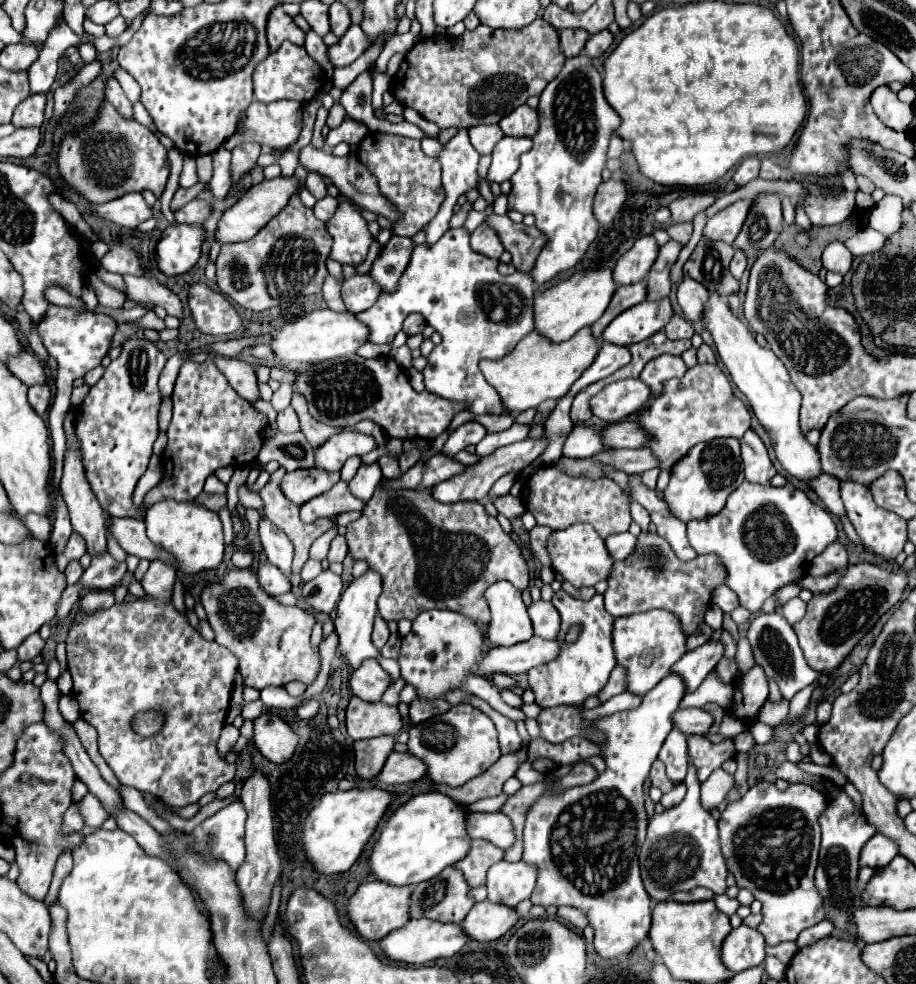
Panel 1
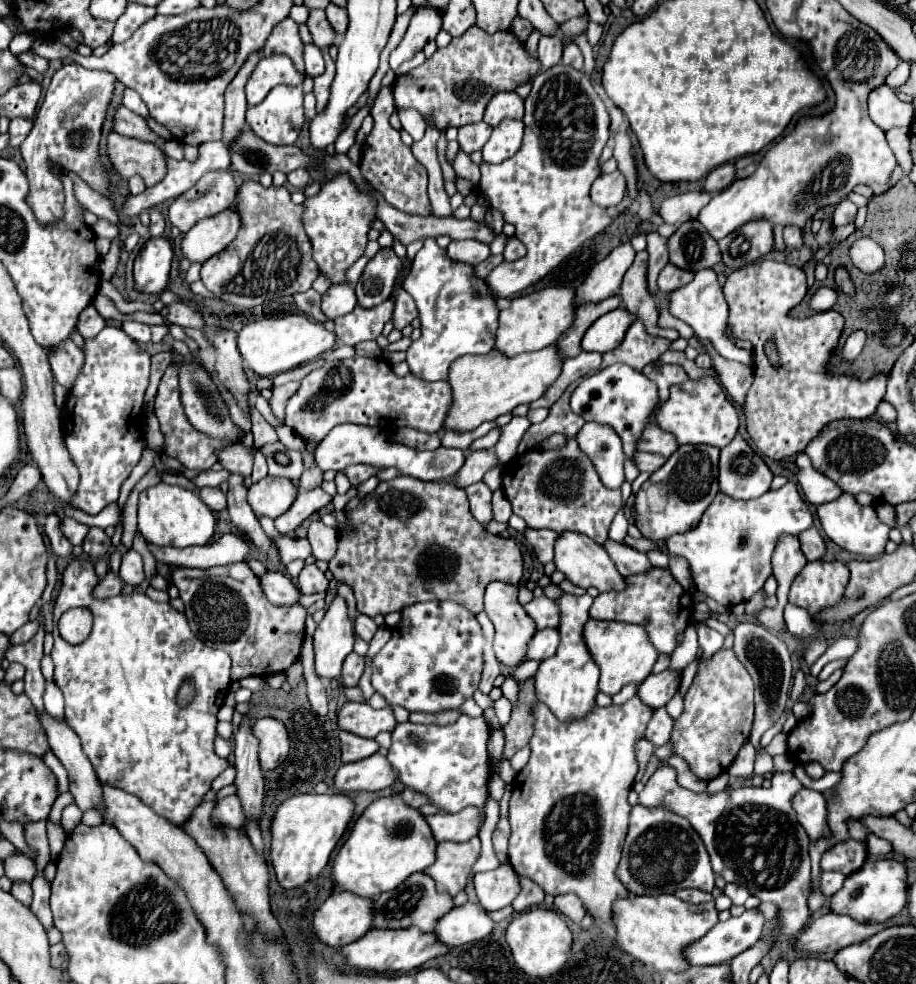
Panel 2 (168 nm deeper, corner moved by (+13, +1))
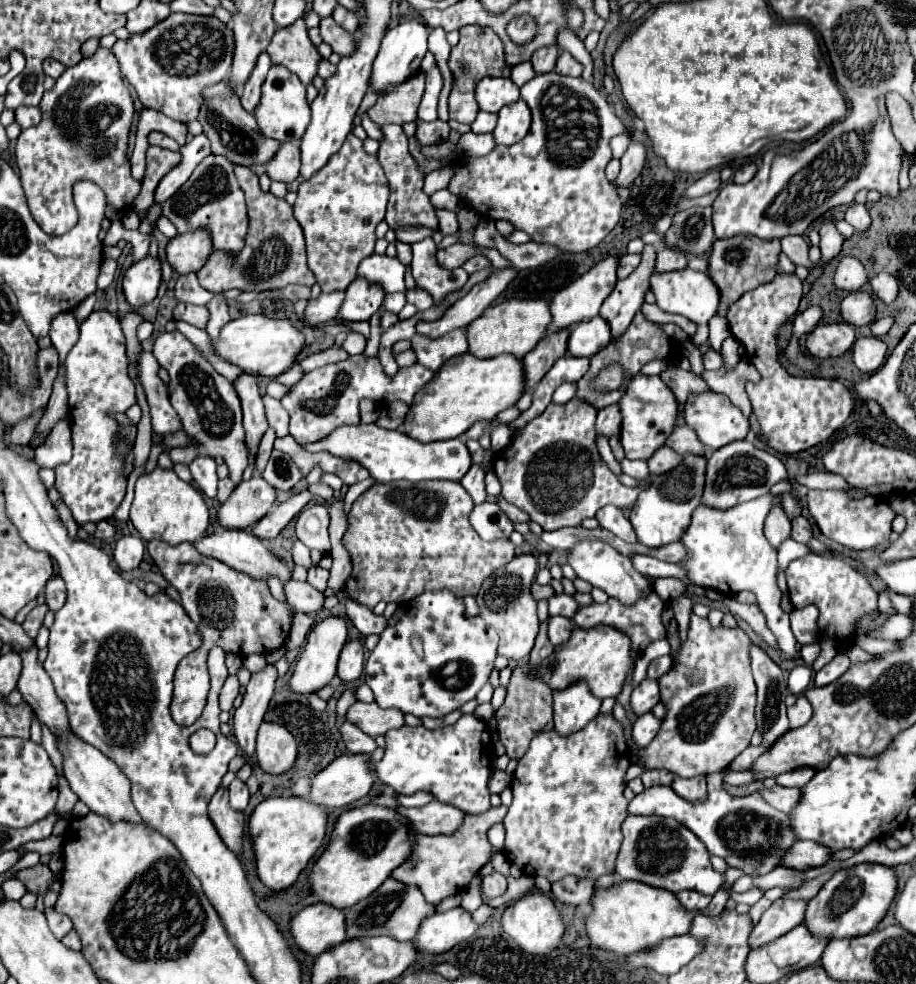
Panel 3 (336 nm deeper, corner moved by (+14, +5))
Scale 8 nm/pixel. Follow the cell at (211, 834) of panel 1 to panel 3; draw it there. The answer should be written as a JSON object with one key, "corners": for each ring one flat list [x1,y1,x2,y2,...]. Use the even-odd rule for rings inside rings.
{"corners":[[236,778,228,786,228,790,230,790,230,806,236,808,236,810,244,810,248,806,248,798,250,798,250,792,248,792,246,782,242,782,242,780]]}

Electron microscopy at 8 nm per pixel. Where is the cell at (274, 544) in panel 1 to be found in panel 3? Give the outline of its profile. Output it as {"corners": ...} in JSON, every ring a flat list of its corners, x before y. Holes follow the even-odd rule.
{"corners":[[178,330,160,334,154,340,152,354,156,356,158,364,170,374,170,402,182,420,182,430,192,438,190,446,168,450,172,462,190,464,201,455,212,458,222,456,230,468,230,478,234,482,242,482,242,472,248,466,248,452,244,444,240,398,234,384,220,376,212,368,212,364,198,352,198,348,188,342]]}

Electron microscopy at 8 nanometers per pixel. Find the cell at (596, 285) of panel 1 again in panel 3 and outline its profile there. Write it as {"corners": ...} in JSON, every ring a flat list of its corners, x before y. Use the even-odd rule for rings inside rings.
{"corners":[[506,300,498,306,486,308,482,316,466,328,468,352,478,358,494,358,498,354,522,358,542,340,542,332,546,332,546,324,550,324,550,310,546,304,548,302,544,300]]}

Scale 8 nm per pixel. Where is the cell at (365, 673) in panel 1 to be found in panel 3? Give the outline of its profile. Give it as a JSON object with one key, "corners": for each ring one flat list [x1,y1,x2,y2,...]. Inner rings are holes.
{"corners":[[348,640,340,652,338,676,344,682,354,682,364,670,364,644,360,640]]}

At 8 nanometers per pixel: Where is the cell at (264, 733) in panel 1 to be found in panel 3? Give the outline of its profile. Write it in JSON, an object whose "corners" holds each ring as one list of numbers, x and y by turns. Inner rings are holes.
{"corners":[[264,722,258,730,256,762,268,774,288,772,298,756,298,744,294,736,280,724]]}

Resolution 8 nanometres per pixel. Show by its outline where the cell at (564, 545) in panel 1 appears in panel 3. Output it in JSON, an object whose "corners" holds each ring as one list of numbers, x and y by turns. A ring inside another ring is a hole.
{"corners":[[582,542,582,544,578,544,578,548,570,550,568,564,576,570,578,578,582,578,582,580,590,582,592,586,604,590,610,598,616,598,624,606,636,604,640,598,648,596,654,590,652,580,642,576,640,572,636,572,632,560,628,556,622,556,620,552,616,552,606,542]]}

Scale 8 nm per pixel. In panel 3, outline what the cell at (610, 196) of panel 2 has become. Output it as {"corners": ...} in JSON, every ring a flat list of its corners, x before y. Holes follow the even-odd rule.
{"corners":[[632,142,628,146,628,150,624,152,624,156,620,158,622,162,622,170,618,176,618,184,620,186,630,186,642,172,644,162,646,162,646,146,642,142]]}

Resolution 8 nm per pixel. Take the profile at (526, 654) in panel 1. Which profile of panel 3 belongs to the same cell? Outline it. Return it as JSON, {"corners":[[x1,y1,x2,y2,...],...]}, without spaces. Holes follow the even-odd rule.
{"corners":[[554,616,550,618,550,628,548,628,548,638,554,646,558,644,564,644,570,634,574,630,574,622,570,618,564,618,564,616]]}

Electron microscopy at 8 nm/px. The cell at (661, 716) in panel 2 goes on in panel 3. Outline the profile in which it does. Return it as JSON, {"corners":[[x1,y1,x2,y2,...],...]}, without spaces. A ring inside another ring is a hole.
{"corners":[[646,714,646,716,640,716,636,722,634,722,634,728,632,728,632,738,638,746,648,746,652,742,652,738,658,734,660,730,660,724,662,720,658,720,654,714]]}

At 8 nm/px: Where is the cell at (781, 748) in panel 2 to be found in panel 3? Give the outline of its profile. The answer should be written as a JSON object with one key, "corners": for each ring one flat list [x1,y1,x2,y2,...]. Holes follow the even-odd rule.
{"corners":[[748,746,746,750,742,750,734,760,732,760,732,764,730,764,730,768,732,770,736,770,736,772,742,772,742,770,748,770,750,768,750,764,762,754,762,752,766,752,768,748,760,748,760,746]]}

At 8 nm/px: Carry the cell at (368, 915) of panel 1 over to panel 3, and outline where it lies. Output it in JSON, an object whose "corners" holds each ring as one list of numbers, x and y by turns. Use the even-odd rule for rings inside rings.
{"corners":[[322,902,306,906,290,920,290,934,302,952,320,956,346,940,342,916,344,912]]}

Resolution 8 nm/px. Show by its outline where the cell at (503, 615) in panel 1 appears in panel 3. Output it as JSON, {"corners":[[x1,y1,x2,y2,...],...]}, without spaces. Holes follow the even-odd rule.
{"corners":[[518,554,510,564,504,564,502,568,496,568,480,586,480,592,476,594,476,604,480,608,480,618,486,620,492,628,500,634,498,654,510,658,514,664,526,662,530,656,530,650,534,646,536,634,538,634,538,614,536,614,536,600,532,598,530,586,538,572,538,560,532,554]]}

